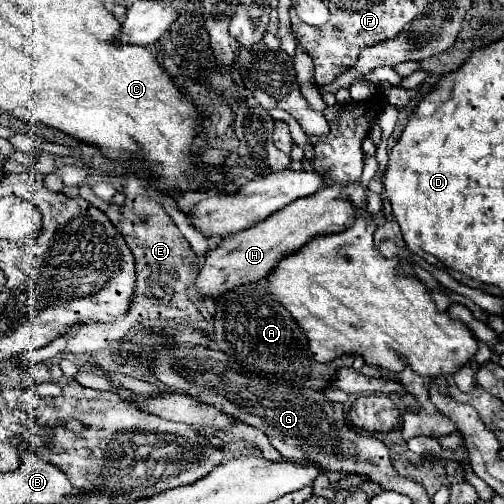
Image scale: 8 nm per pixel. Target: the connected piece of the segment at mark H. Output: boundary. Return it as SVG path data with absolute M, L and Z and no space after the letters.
M353 183L349 187L325 187L319 189L319 193L313 193L309 197L301 197L287 207L279 209L271 217L259 221L257 225L239 231L231 237L225 237L221 245L205 255L205 261L201 265L197 287L203 295L219 297L229 289L235 289L245 283L259 281L271 273L271 269L287 255L301 249L305 243L313 241L321 235L333 235L339 231L345 231L355 221L353 205L363 207L365 205L365 189L359 183Z

